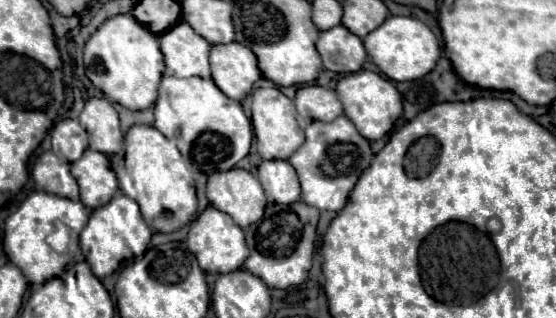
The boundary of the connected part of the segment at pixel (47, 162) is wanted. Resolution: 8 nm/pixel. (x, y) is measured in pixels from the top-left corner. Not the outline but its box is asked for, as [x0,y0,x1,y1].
[33,152,79,200]

